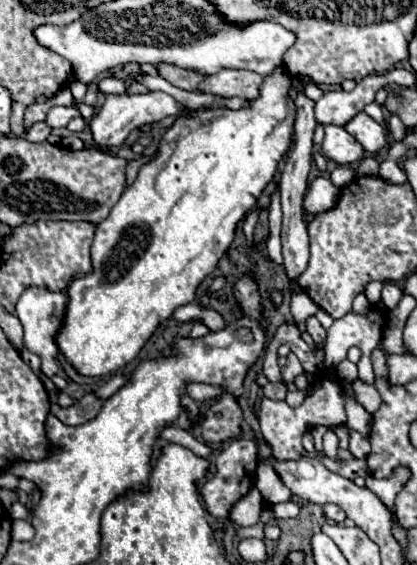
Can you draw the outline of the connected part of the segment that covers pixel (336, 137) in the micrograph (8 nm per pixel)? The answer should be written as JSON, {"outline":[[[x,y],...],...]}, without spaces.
{"outline":[[[325,125],[325,139],[323,139],[323,155],[339,165],[351,165],[363,159],[365,149],[355,141],[339,125]]]}

